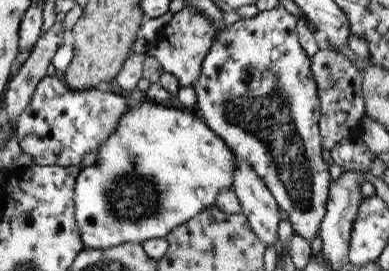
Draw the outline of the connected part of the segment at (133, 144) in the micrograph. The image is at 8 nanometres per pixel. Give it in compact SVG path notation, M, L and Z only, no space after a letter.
M147 100L139 106L129 107L117 123L118 127L114 130L114 133L103 144L97 147L97 151L95 152L97 160L95 163L89 165L89 167L83 167L81 171L78 171L77 177L75 178L73 221L75 221L75 231L77 231L79 239L81 239L83 248L102 250L107 249L107 247L115 247L115 245L119 245L119 243L129 242L141 244L147 239L166 237L166 235L179 224L185 223L188 219L197 215L199 211L213 206L215 203L215 195L217 195L221 189L231 188L233 173L235 173L234 153L230 147L227 147L227 144L225 144L225 141L223 141L219 135L211 131L201 119L195 118L190 110L167 108L161 106L159 103L152 103Z

